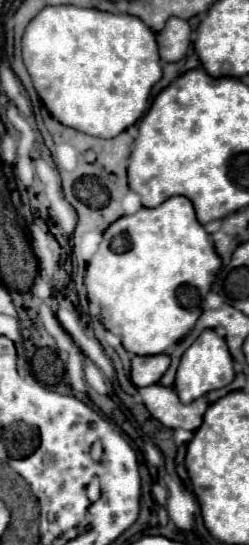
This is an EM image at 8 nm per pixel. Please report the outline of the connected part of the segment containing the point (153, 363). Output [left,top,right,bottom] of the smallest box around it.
[130,354,170,388]

